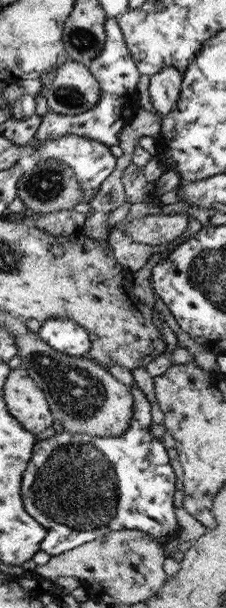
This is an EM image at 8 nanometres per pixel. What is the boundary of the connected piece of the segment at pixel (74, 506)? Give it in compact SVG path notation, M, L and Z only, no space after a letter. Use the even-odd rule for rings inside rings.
M136 383L130 388L134 414L130 428L124 434L98 438L90 434L70 434L64 430L61 434L56 433L34 443L32 458L22 477L20 494L27 514L47 530L41 550L51 557L117 530L143 530L163 545L178 538L180 528L174 513L176 474L170 465L168 449L149 430L153 422L150 401Z

